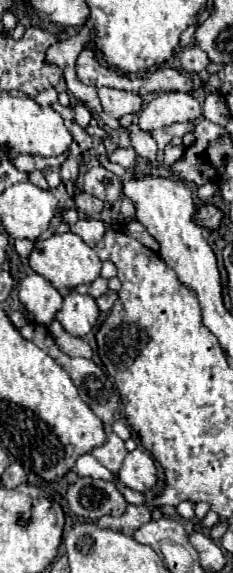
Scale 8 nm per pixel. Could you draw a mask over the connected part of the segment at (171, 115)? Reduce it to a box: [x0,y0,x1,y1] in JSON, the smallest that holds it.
[138,92,202,132]

